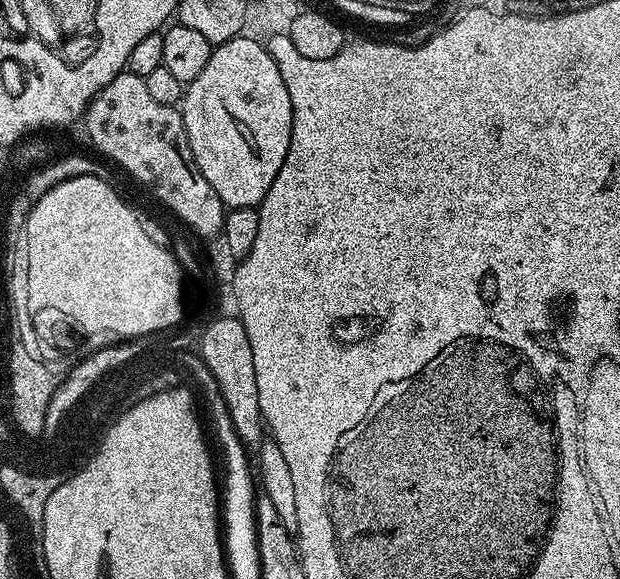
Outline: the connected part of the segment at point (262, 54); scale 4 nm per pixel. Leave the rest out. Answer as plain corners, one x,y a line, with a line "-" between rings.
241,35
234,36
224,44
214,45
205,70
197,74
192,84
186,85
181,101
183,125
187,141
199,173
217,190
224,205
232,208
253,208
262,204
285,154
289,154
291,127
293,126
293,106
289,90
285,90
285,78
277,70
277,62
267,52
266,43

